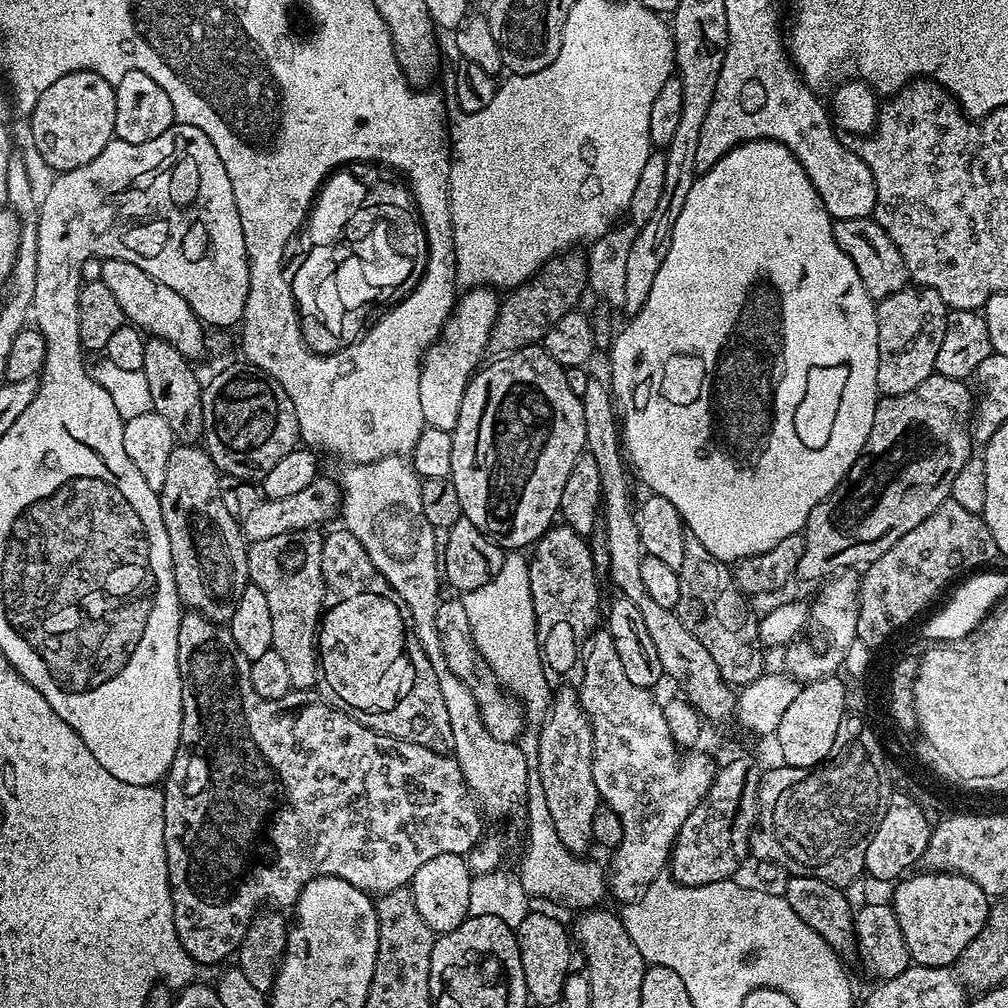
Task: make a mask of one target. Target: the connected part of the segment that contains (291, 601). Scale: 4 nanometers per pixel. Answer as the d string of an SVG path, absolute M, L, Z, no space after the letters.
M299 528L296 532L287 532L286 534L274 534L272 538L262 538L260 542L248 544L248 578L251 583L266 594L266 602L270 605L270 622L274 622L274 634L272 635L272 651L286 662L286 670L290 673L290 682L292 688L296 690L315 689L318 684L318 629L324 611L324 575L322 574L322 546L324 545L324 536L316 528Z

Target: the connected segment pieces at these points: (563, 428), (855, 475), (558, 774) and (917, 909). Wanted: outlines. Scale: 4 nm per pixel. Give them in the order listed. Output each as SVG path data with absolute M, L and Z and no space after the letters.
M543 347L522 348L518 352L510 352L507 356L493 359L491 362L493 364L486 365L487 363L485 363L464 388L462 406L458 410L458 422L456 429L452 431L452 474L450 479L458 494L463 519L474 522L474 526L478 526L478 530L482 530L487 536L492 537L505 549L524 550L520 548L526 547L525 549L527 549L529 546L535 545L536 541L549 528L553 527L554 521L557 519L563 487L577 458L585 451L587 442L586 419L583 418L581 397L574 395L573 391L570 390L569 383L566 382L565 369L561 368L558 362L554 362L554 358L550 358L550 354L544 351Z
M934 374L901 396L877 399L866 446L862 446L854 466L850 466L836 491L814 506L804 524L804 553L798 569L799 579L820 582L839 570L871 564L877 556L890 550L902 534L910 534L918 522L930 518L930 514L934 514L934 510L938 510L938 506L951 497L958 470L974 456L974 440L969 425L968 428L964 425L964 411L968 403L970 408L974 396L968 393L966 385L964 380Z
M555 693L550 707L543 717L538 739L538 775L542 778L542 790L546 790L546 803L558 838L574 854L583 853L587 844L593 843L592 819L601 807L600 791L594 786L592 769L592 722L580 703L577 693Z
M924 870L921 873L921 876L909 875L895 885L896 893L890 899L890 906L896 911L904 941L908 944L909 957L915 963L931 968L946 968L955 965L966 946L970 946L970 942L978 934L978 930L982 930L988 917L990 898L970 878L957 876L954 872Z

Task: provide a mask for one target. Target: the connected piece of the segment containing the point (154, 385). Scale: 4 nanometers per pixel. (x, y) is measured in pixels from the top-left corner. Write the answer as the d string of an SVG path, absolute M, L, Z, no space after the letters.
M148 338L144 342L144 367L146 382L150 385L152 411L166 418L173 437L182 444L201 443L204 434L204 415L202 414L202 380L196 377L189 359L181 355L173 344L159 338Z

